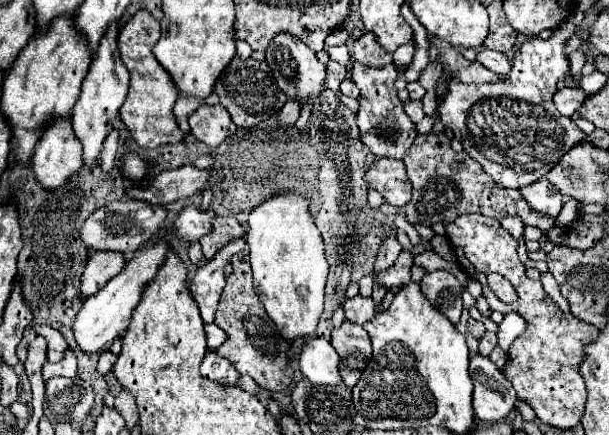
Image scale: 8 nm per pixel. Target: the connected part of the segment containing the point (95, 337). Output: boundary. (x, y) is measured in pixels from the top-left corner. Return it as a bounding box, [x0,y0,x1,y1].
[72,240,170,354]

